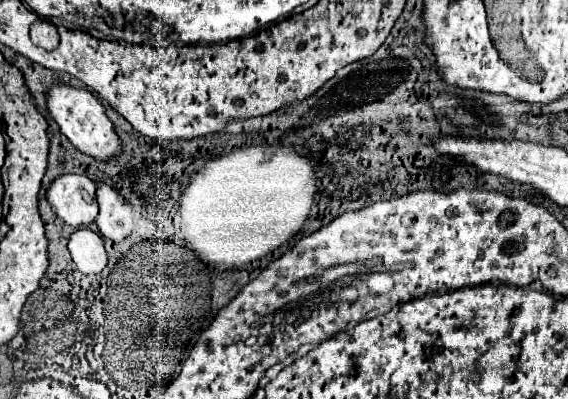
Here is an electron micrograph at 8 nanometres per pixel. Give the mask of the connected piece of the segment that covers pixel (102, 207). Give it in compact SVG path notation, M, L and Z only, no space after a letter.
M97 183L99 215L95 223L103 237L111 241L123 241L135 229L135 213L131 205L107 183Z

